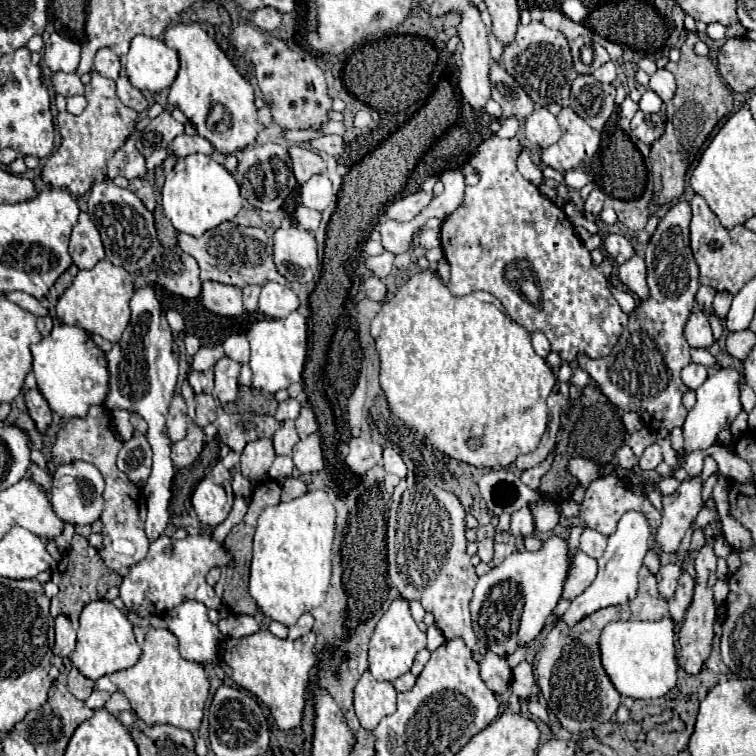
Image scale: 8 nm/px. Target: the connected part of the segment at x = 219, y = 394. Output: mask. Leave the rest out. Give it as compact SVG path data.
M222 357L214 367L213 397L220 399L220 403L232 403L238 395L238 375L240 363Z

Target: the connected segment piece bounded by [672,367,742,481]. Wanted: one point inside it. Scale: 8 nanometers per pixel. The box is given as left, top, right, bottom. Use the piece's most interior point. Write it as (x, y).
(718, 403)

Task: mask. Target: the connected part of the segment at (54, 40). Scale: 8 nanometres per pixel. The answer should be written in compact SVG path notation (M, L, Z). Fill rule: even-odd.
M52 33L50 39L44 43L44 63L50 71L64 71L74 73L80 61L80 45L72 43L70 39Z

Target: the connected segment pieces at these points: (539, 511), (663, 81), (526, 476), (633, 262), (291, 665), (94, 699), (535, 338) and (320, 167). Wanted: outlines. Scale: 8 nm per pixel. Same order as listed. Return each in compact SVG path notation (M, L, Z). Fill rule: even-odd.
M546 501L538 507L534 507L532 515L534 515L534 521L536 521L536 531L540 531L540 533L552 531L558 525L558 519L560 519L558 513L556 513L556 503L552 503L552 501Z
M658 69L652 77L650 77L650 89L662 99L662 101L670 101L676 93L676 81L674 75L666 69Z
M553 450L548 457L538 466L526 470L521 474L521 481L530 488L537 490L540 486L542 476L550 469L555 456Z
M634 255L628 263L618 267L618 277L620 281L632 291L636 293L642 301L648 299L648 283L646 283L646 265L644 259Z
M258 631L254 635L242 639L228 639L222 647L222 661L220 667L224 673L258 697L276 719L276 725L282 731L298 727L302 723L304 711L304 693L310 683L310 669L316 667L316 635L308 633L296 641L280 639L270 631Z
M92 691L92 695L86 699L86 705L90 707L90 709L102 709L104 707L104 703L110 699L110 693L106 693L106 691Z
M532 331L530 337L532 337L532 347L534 347L534 351L536 351L540 357L546 357L546 355L550 353L550 343L548 343L546 335L544 335L542 331Z
M302 145L290 147L288 153L290 153L292 165L294 165L292 169L294 169L294 175L296 175L298 183L306 183L312 175L326 171L324 159L318 153L314 153L314 151L310 151L310 149L302 147Z

